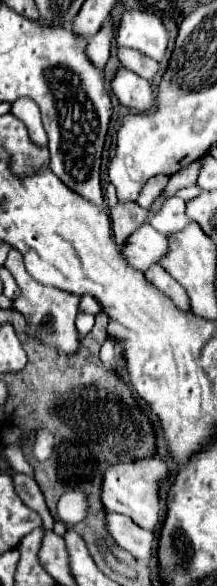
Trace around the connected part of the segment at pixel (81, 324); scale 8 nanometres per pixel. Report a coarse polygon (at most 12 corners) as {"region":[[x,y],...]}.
{"region":[[79,312],[75,323],[85,336],[95,324],[95,316]]}

